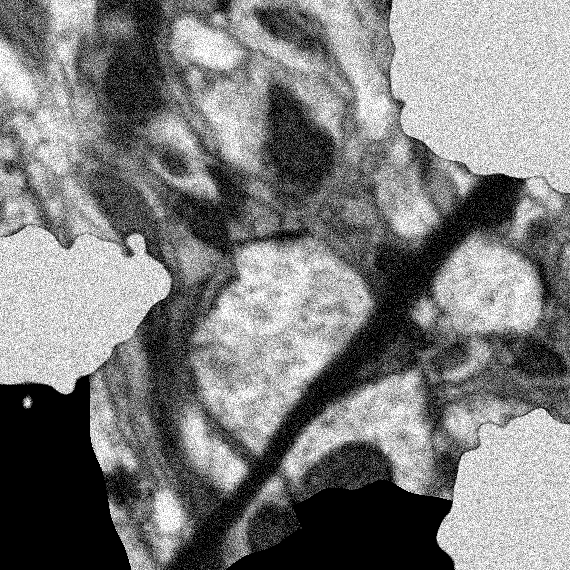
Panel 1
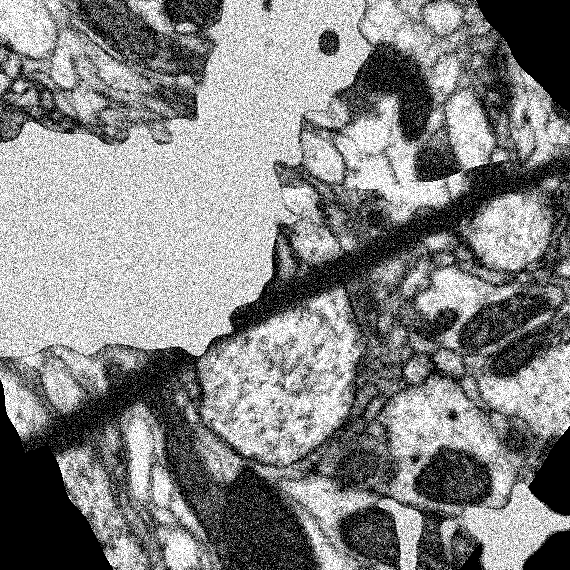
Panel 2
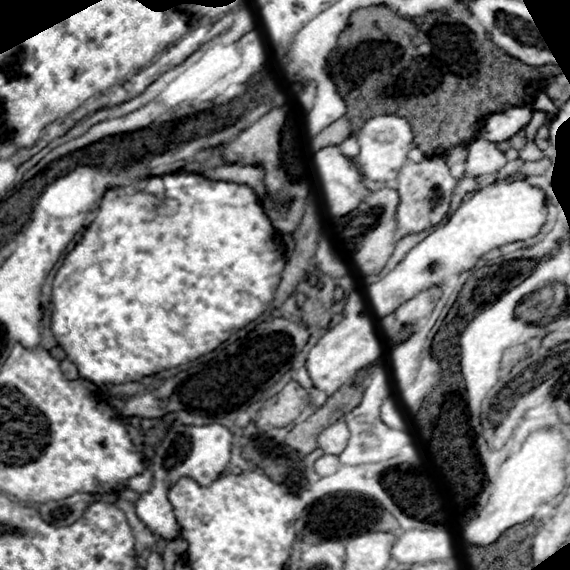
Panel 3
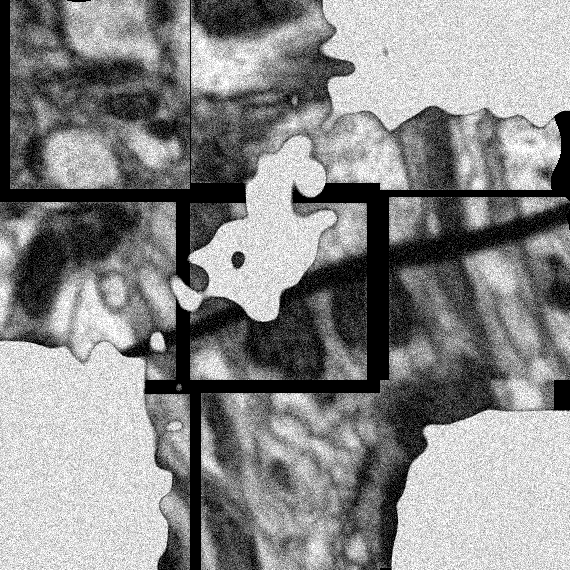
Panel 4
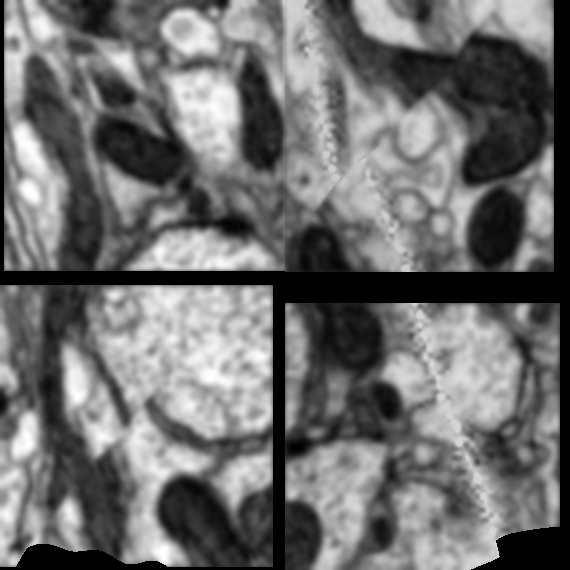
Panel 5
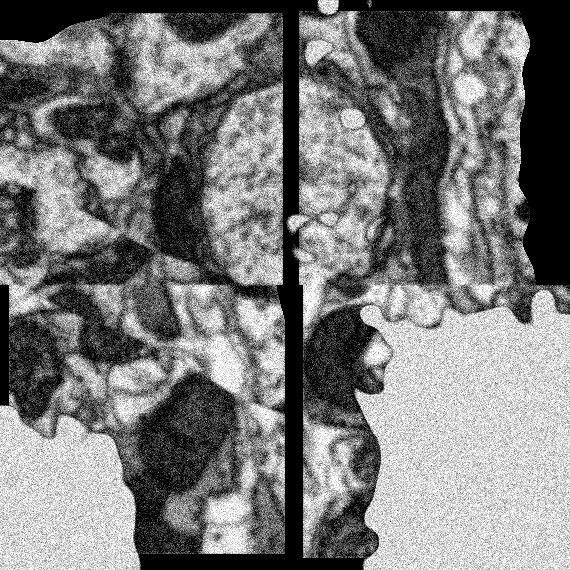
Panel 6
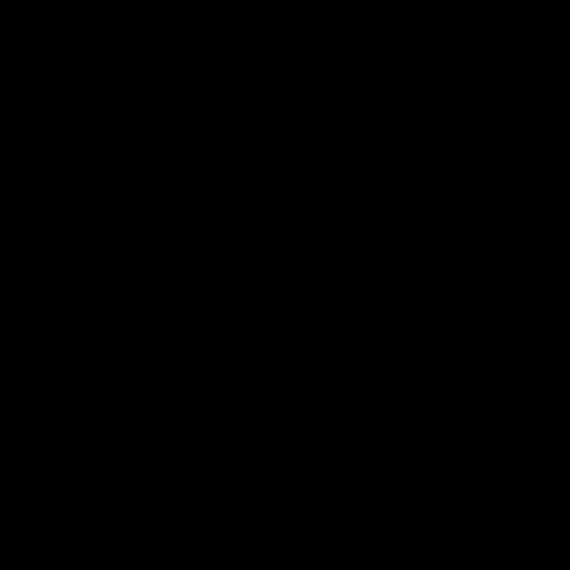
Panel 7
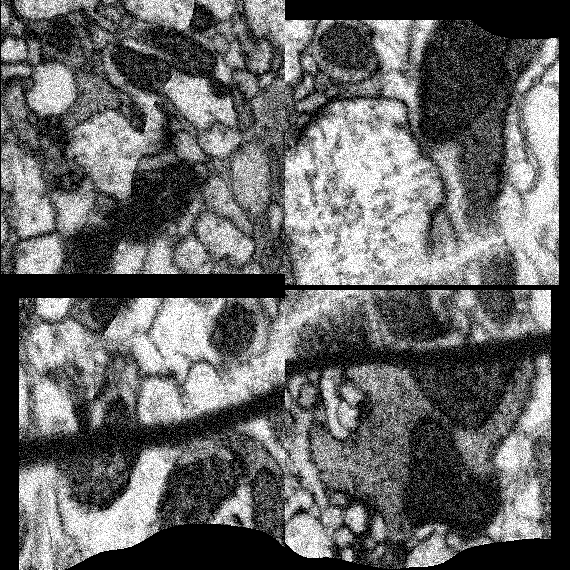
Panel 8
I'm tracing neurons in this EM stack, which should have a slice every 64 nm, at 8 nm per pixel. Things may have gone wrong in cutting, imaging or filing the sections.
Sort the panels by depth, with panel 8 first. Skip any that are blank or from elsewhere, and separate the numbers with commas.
8, 2, 4, 6, 1, 3, 5

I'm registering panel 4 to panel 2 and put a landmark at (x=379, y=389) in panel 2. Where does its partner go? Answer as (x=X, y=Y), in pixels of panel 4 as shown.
(x=243, y=108)

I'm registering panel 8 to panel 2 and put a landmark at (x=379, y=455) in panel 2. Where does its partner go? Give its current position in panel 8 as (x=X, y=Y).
(x=326, y=44)

